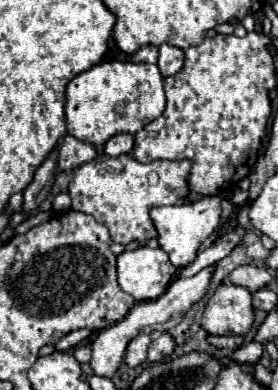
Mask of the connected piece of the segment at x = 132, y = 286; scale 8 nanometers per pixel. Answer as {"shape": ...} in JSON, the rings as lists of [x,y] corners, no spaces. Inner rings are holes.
{"shape":[[[145,246],[133,252],[125,250],[117,256],[119,286],[137,302],[159,298],[167,290],[175,272],[177,268],[161,248],[153,250]]]}

